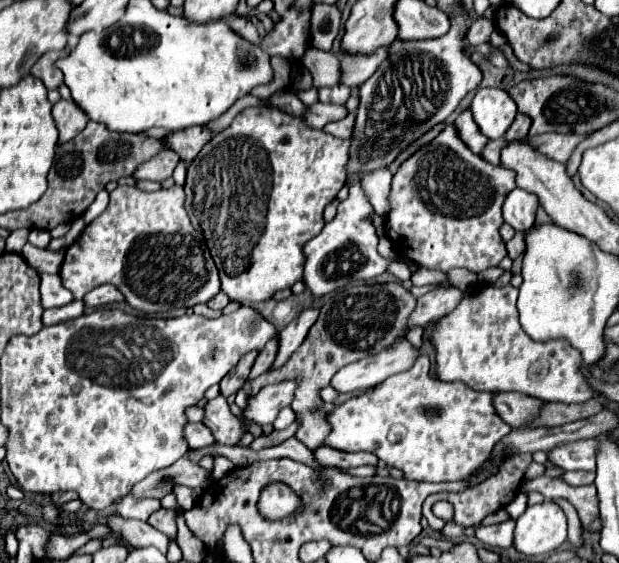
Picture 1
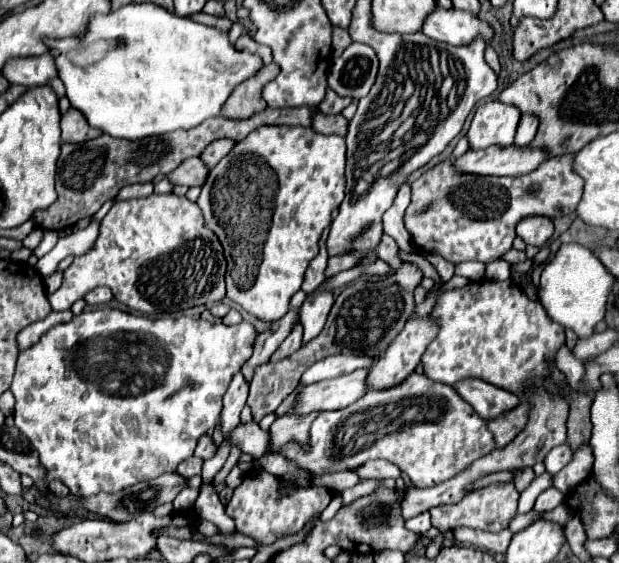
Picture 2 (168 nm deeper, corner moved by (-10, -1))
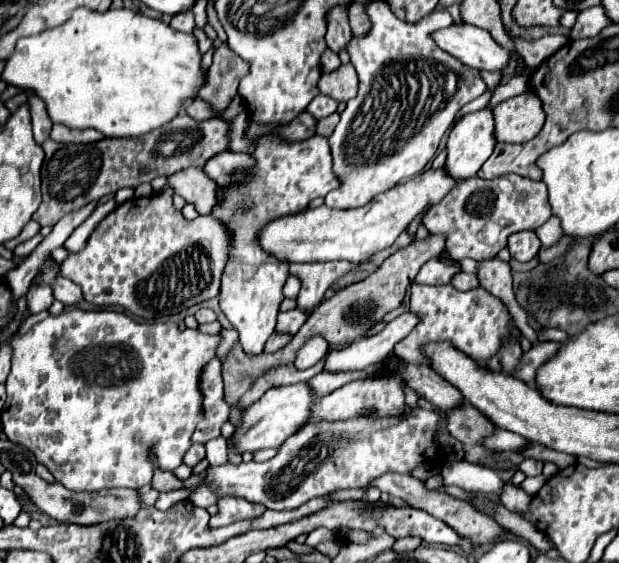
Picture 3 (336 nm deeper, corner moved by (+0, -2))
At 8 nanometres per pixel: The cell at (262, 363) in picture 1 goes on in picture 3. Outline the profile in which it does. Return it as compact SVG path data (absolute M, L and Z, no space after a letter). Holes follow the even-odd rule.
M273 333L267 339L267 343L265 343L265 353L275 353L275 351L283 349L289 341L291 341L291 335L287 335L287 333Z

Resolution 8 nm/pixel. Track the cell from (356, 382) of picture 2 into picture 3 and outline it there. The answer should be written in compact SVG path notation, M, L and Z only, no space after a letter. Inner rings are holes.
M307 383L269 389L259 401L255 401L251 407L247 407L241 413L241 423L235 427L235 433L229 439L233 443L233 449L241 455L245 451L255 453L265 447L279 449L283 445L283 441L305 423L305 419L309 417L309 405L313 401L315 401L315 397L313 397L313 393L309 393Z

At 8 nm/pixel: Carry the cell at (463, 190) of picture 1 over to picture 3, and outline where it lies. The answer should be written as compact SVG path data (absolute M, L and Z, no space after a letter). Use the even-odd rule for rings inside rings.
M515 175L515 191L511 195L507 195L499 189L497 179L487 181L487 179L475 177L471 181L471 185L467 185L469 189L463 189L463 191L449 191L423 217L423 223L429 233L449 233L447 251L449 251L451 259L455 259L455 261L465 259L465 257L471 257L471 259L495 257L507 245L509 235L513 235L517 231L533 231L551 217L543 181L537 181L537 189L535 189L535 181ZM471 185L479 187L479 189L471 189ZM491 223L497 225L497 229L499 229L499 233L493 237L493 241L485 233L485 227Z

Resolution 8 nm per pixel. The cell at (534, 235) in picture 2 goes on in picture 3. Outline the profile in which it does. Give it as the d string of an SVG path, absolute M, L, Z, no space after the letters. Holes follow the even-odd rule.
M519 231L515 235L509 237L509 243L507 243L507 249L511 251L511 257L521 261L521 263L527 263L531 259L537 257L539 253L539 239L533 231Z

